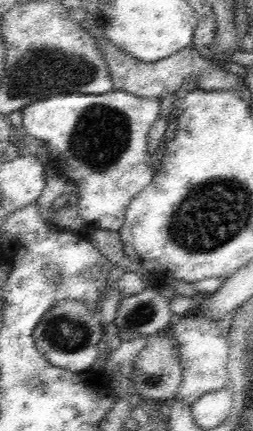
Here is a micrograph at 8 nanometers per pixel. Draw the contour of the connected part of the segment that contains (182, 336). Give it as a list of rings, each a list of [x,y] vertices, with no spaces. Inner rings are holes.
[[[189,315],[183,319],[175,319],[171,333],[177,340],[176,347],[182,369],[182,380],[177,396],[181,396],[191,405],[204,393],[225,388],[228,380],[229,344],[226,342],[226,335],[220,331],[219,322],[213,323],[205,318]]]

